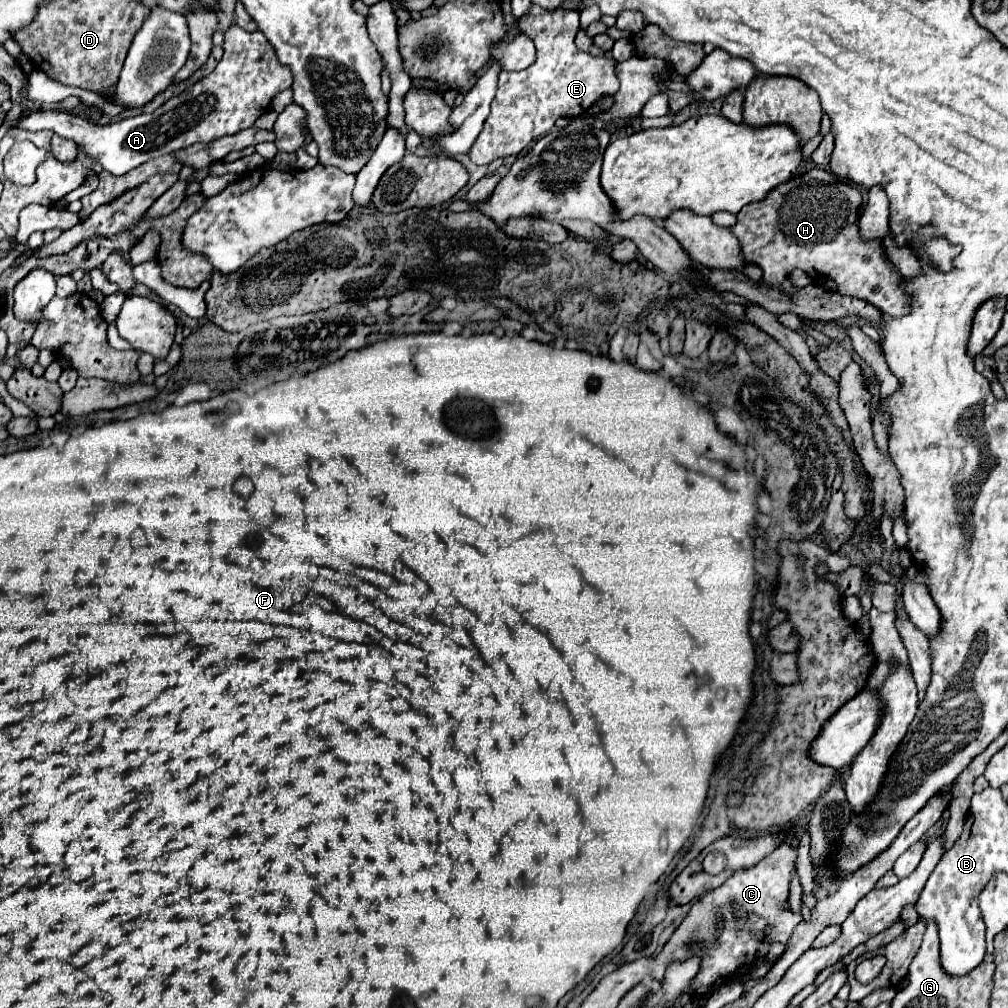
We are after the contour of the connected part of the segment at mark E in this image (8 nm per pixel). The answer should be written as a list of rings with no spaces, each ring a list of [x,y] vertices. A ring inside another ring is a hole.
[[[531,5],[529,13],[519,21],[519,29],[531,37],[537,49],[537,59],[531,67],[523,71],[501,71],[497,81],[497,93],[491,105],[491,115],[485,121],[485,127],[481,135],[477,137],[473,149],[469,151],[469,157],[475,165],[487,165],[499,157],[509,157],[521,153],[531,141],[547,135],[559,117],[577,117],[583,115],[599,97],[603,95],[615,95],[619,89],[619,81],[615,77],[615,59],[607,57],[591,57],[589,53],[583,53],[575,47],[575,35],[579,31],[579,11],[575,9],[541,9],[537,5]]]

